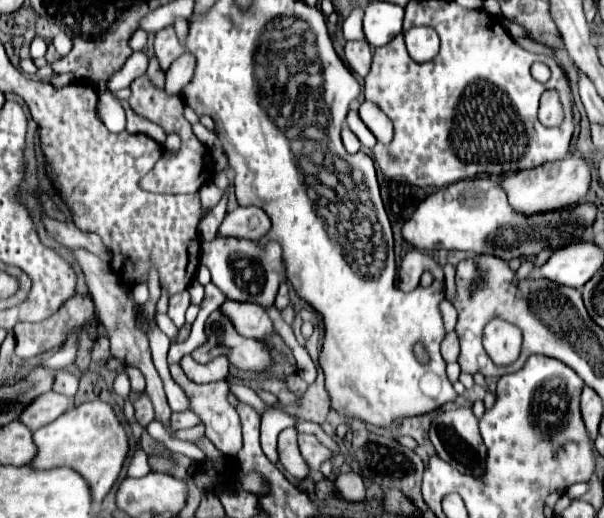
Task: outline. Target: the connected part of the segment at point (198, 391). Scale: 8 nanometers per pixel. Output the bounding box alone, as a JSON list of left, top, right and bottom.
[169,363,241,457]

